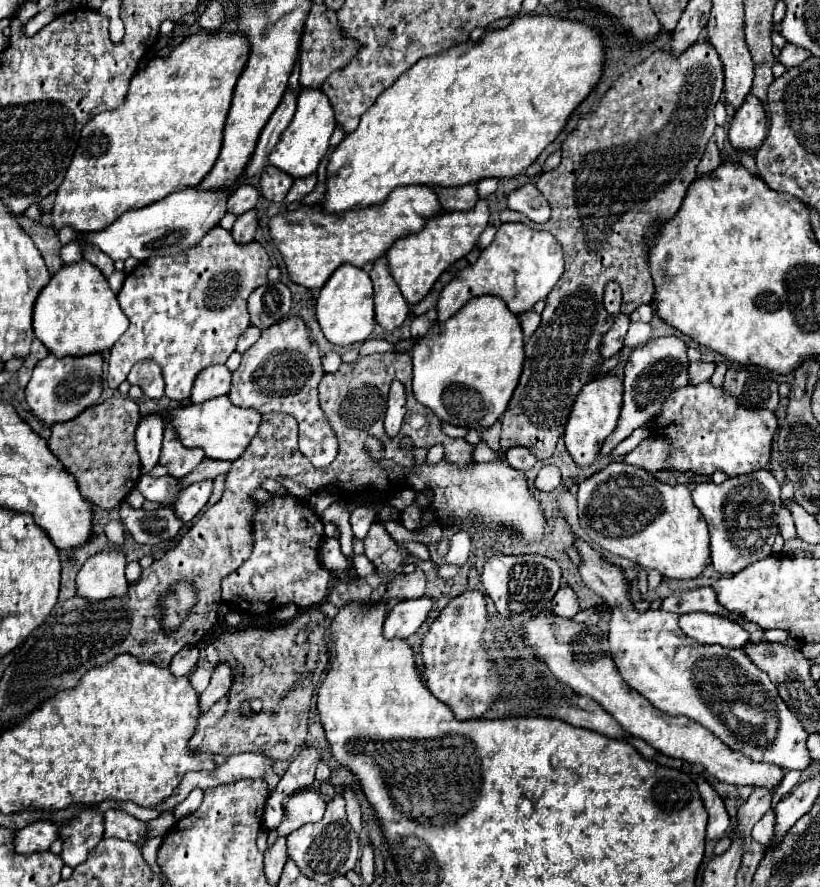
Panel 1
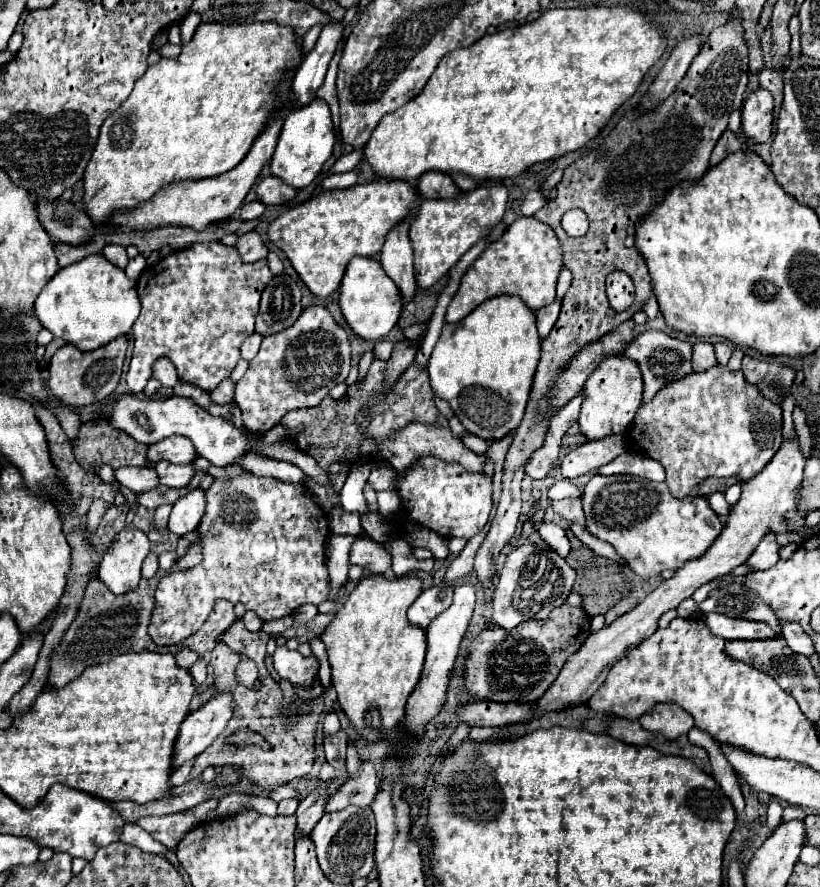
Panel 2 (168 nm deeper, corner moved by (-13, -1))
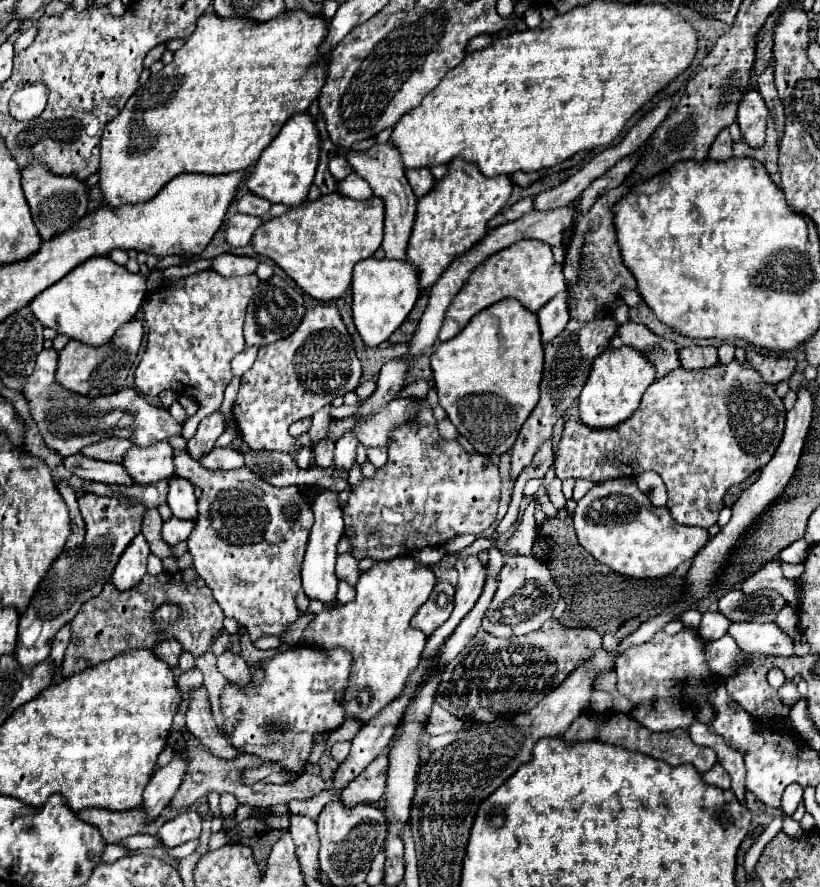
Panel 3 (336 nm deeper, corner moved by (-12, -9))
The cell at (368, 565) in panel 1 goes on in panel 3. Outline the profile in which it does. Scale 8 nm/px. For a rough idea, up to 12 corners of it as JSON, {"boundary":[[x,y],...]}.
{"boundary":[[346,582],[338,584],[340,604],[350,602],[354,598],[354,586]]}

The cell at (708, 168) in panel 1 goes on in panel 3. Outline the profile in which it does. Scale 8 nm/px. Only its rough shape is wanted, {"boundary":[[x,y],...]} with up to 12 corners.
{"boundary":[[722,130],[710,146],[708,158],[716,162],[730,160],[732,138]]}

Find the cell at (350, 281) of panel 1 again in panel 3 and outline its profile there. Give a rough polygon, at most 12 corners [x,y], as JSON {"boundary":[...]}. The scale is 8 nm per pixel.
{"boundary":[[358,262],[352,318],[378,346],[406,320],[418,296],[410,262]]}

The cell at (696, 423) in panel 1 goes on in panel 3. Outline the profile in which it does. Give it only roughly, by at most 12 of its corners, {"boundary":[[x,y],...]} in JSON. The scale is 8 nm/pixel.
{"boundary":[[746,362],[654,380],[614,430],[566,422],[558,478],[654,470],[710,528],[786,410]]}

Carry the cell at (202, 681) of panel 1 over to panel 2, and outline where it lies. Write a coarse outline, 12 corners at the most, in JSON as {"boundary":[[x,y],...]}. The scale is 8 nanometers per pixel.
{"boundary":[[197,660],[189,674],[195,684],[203,684],[207,676],[207,662]]}

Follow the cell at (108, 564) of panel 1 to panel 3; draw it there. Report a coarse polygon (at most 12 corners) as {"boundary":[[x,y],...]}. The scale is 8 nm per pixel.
{"boundary":[[138,534],[122,552],[112,584],[126,592],[146,574],[148,542]]}

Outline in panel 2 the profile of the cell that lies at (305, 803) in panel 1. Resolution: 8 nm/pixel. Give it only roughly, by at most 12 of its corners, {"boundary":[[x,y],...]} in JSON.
{"boundary":[[377,770],[359,772],[329,798],[325,812],[351,804],[369,808],[377,794]]}

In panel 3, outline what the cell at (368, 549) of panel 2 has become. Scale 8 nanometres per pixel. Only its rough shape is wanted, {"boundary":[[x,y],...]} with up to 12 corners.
{"boundary":[[352,554],[336,558],[338,580],[356,586],[362,576]]}

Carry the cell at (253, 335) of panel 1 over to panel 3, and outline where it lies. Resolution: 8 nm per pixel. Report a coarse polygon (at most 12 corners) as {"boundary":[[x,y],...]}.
{"boundary":[[244,348],[232,360],[234,376],[244,374],[254,364],[258,348]]}

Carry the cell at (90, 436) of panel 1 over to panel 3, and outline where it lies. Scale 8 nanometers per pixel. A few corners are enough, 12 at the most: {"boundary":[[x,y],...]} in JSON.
{"boundary":[[126,438],[86,446],[82,454],[102,462],[122,464],[132,442]]}

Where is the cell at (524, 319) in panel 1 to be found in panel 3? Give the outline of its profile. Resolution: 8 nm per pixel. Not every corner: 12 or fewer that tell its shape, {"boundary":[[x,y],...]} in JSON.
{"boundary":[[556,294],[536,312],[542,342],[568,324],[568,294]]}

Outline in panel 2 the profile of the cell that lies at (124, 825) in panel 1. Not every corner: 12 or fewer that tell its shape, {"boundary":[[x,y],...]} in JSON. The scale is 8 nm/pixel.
{"boundary":[[191,812],[141,818],[137,824],[175,850],[199,824]]}

